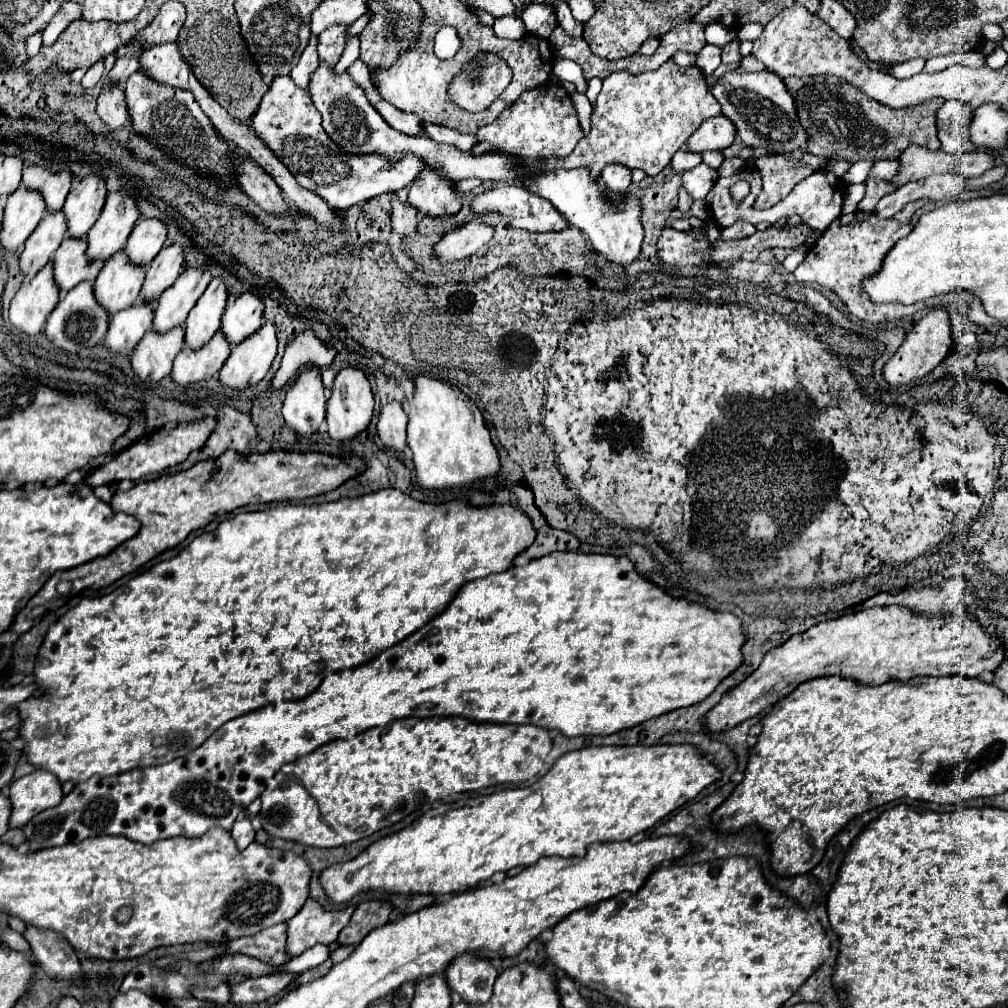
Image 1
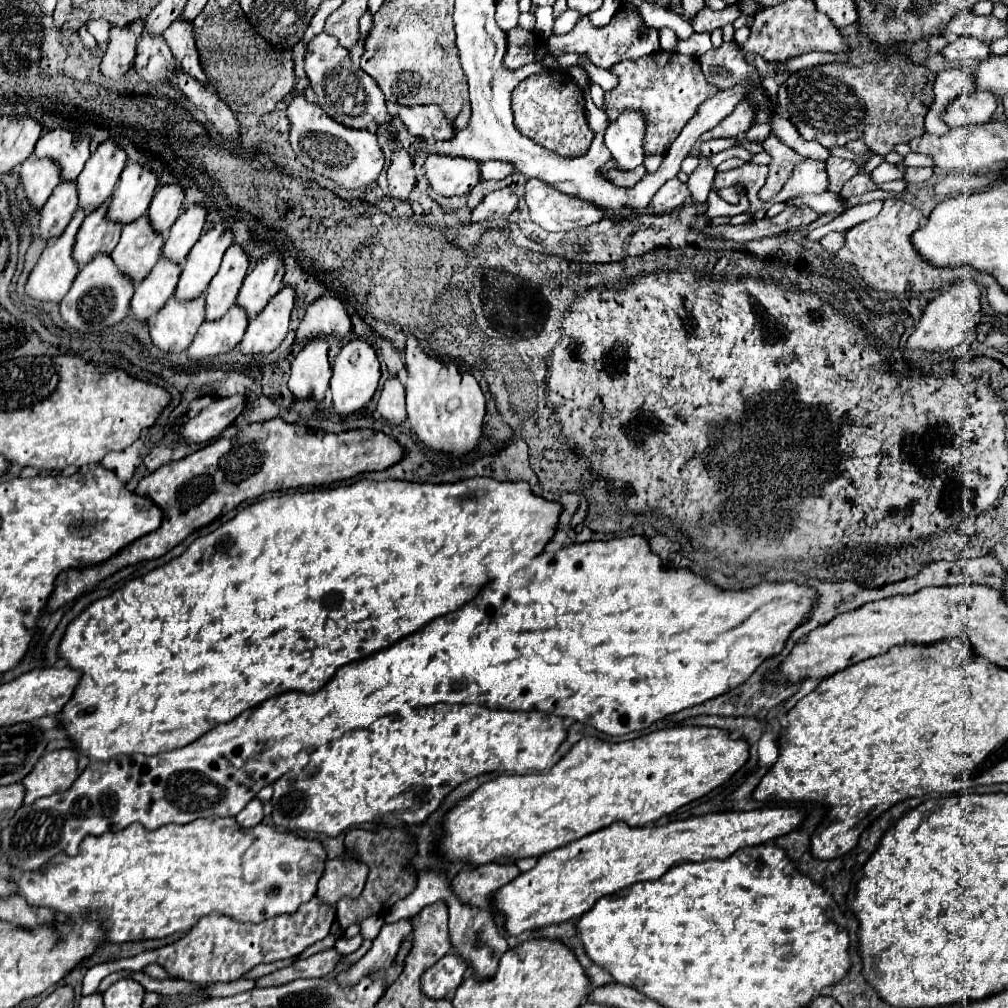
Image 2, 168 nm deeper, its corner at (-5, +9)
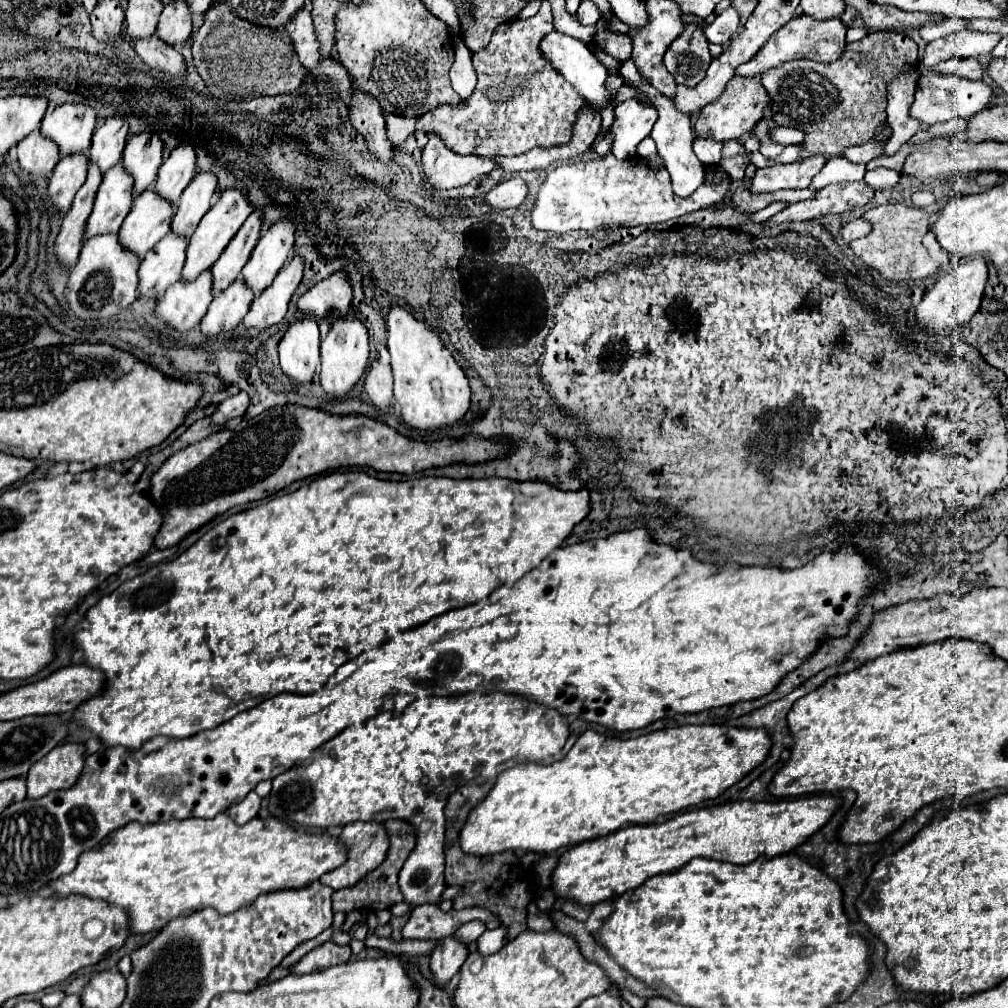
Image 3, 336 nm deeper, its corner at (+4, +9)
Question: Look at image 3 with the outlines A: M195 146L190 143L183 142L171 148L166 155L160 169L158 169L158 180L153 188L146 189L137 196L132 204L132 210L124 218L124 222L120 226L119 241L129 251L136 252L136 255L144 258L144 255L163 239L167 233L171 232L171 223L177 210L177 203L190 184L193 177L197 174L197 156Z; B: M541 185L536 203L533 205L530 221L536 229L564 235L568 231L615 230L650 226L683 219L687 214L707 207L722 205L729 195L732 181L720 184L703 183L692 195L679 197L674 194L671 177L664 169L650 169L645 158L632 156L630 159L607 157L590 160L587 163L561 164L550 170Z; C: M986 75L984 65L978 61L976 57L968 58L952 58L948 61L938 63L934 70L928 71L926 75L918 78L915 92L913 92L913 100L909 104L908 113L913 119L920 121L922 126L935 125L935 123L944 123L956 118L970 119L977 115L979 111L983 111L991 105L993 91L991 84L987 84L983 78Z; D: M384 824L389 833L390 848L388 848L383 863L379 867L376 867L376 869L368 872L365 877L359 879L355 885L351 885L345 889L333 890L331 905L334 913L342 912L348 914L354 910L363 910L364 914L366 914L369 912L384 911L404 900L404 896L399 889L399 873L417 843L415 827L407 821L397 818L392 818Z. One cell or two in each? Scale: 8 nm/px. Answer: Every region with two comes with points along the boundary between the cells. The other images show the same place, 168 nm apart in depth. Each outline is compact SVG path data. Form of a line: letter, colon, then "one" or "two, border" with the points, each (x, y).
A: two, border (154, 187), (161, 196), (175, 205)
B: one
C: two, border (933, 70), (958, 74), (974, 80), (982, 80)
D: one

